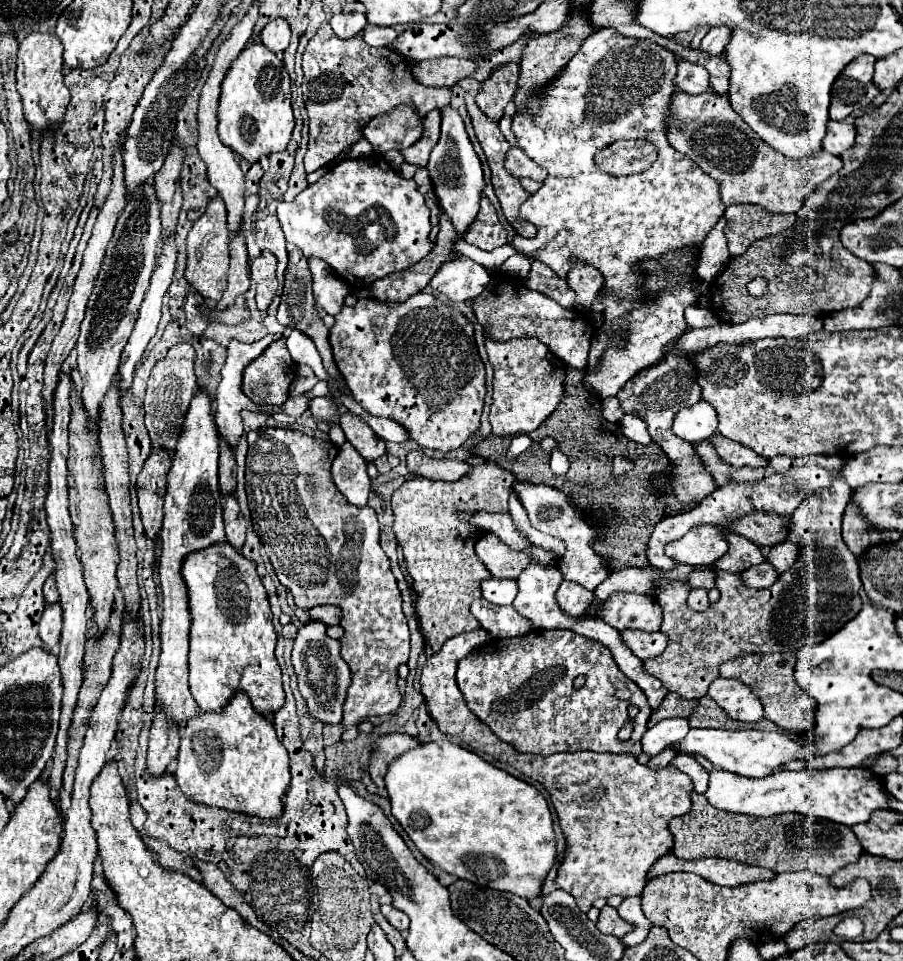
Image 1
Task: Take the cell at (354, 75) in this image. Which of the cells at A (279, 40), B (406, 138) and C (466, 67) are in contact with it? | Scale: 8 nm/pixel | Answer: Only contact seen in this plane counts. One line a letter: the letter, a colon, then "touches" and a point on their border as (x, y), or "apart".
A: apart
B: touches (390, 113)
C: touches (423, 82)

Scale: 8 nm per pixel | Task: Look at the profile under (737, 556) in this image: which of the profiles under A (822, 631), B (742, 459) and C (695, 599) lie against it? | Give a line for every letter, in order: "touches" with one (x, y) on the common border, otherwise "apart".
A: touches (728, 570)
B: apart
C: apart

